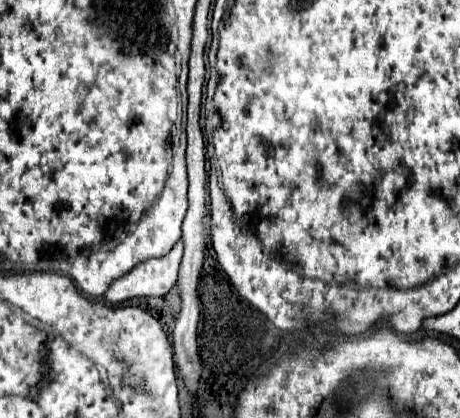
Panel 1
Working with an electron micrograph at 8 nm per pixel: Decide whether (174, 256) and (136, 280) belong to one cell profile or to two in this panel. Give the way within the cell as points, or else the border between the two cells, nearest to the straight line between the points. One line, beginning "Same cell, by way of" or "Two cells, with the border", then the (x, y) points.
Same cell, by way of (169, 272)

